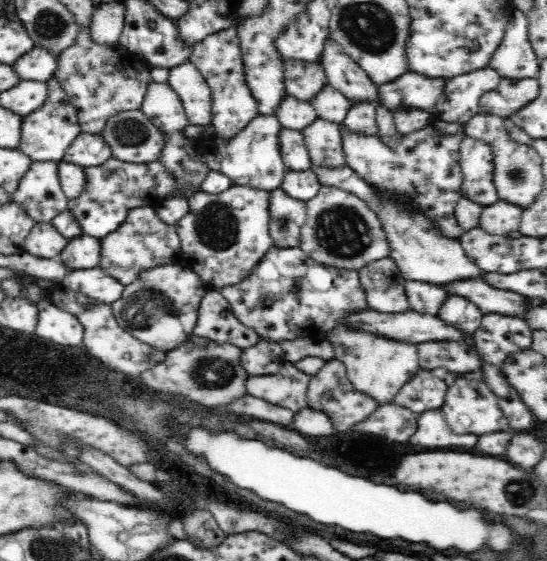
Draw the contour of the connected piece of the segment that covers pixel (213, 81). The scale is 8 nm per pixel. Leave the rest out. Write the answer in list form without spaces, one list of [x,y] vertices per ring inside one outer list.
[[[234,22],[234,25],[230,25],[227,29],[206,36],[204,40],[194,44],[192,54],[188,56],[189,61],[196,65],[210,87],[213,96],[211,123],[214,125],[215,134],[228,139],[242,132],[244,127],[259,115],[256,100],[252,98],[252,91],[246,83],[236,25]]]

